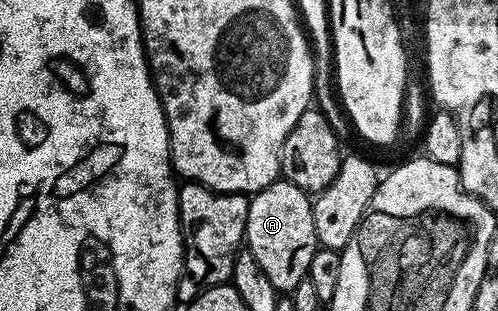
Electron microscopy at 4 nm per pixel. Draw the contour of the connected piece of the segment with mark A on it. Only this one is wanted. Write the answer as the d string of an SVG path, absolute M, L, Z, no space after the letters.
M278 177L271 185L256 192L249 199L245 243L248 254L259 261L273 288L279 293L292 293L308 276L311 257L315 257L317 234L313 220L313 199L290 179Z

